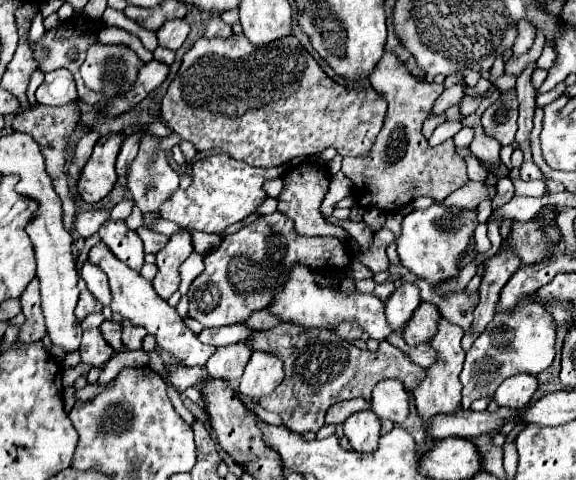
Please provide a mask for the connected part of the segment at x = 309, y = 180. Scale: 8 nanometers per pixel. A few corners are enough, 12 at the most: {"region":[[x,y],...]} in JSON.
{"region":[[316,157],[284,175],[278,211],[300,235],[332,235],[358,245],[320,211],[330,173]]}

